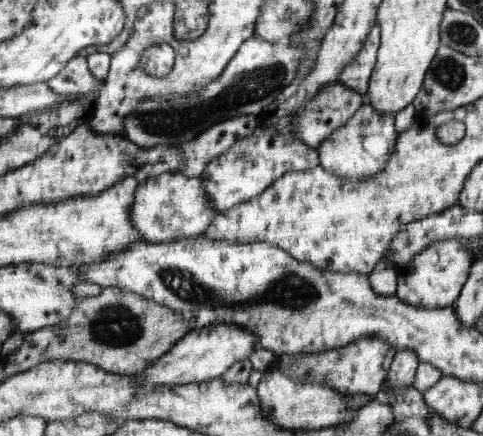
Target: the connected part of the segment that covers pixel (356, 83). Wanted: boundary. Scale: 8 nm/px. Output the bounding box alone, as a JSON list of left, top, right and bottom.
[339,24,380,97]

